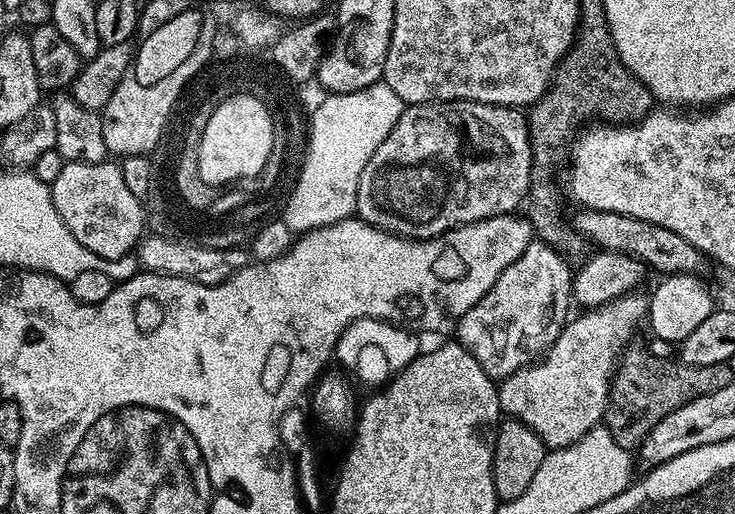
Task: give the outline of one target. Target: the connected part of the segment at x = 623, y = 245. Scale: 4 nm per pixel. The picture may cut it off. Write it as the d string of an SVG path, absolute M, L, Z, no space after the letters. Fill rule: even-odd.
M581 207L580 212L570 216L570 228L584 240L596 244L597 249L610 252L621 252L640 260L649 269L657 268L660 274L677 272L703 273L706 257L698 251L682 234L674 234L674 230L666 230L666 226L654 226L654 222L642 222L642 218L630 218L613 212L599 212L593 208ZM576 231L576 232L575 232Z

